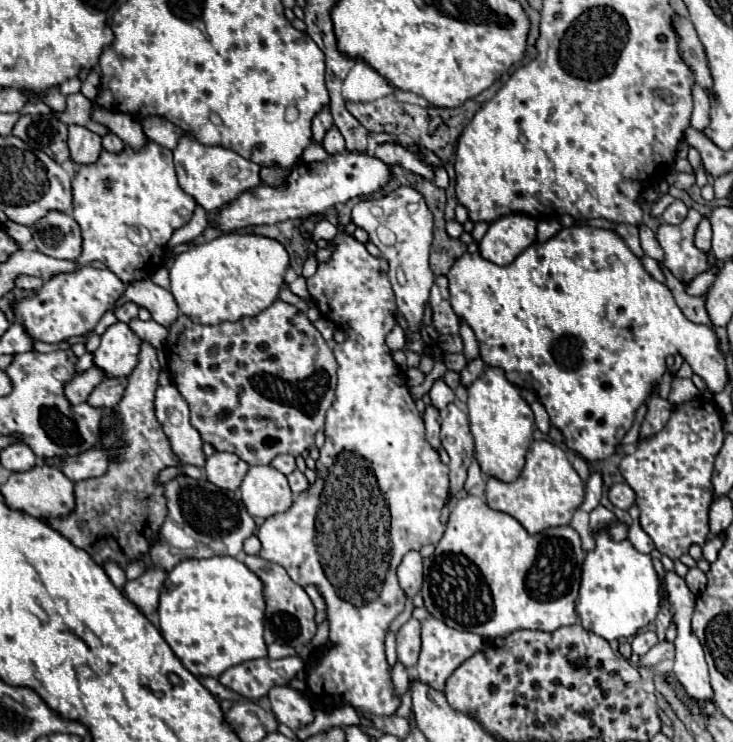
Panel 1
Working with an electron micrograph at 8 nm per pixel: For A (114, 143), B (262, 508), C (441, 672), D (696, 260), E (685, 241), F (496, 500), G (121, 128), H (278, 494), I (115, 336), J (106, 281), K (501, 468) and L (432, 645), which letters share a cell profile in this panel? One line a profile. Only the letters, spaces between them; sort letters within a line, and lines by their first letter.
A
B H
C L
D E
F
G
I
J
K

